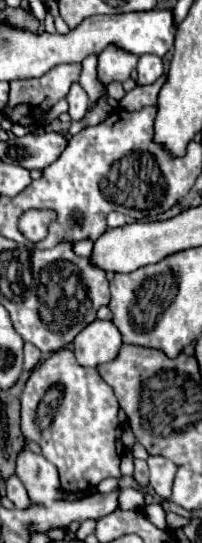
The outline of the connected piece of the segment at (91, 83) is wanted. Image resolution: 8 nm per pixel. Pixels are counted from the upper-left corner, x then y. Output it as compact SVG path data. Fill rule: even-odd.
M93 53L93 55L85 57L85 61L81 61L81 65L83 65L83 73L79 77L79 85L89 95L89 109L93 109L97 105L97 101L105 95L103 83L97 77L97 55Z

